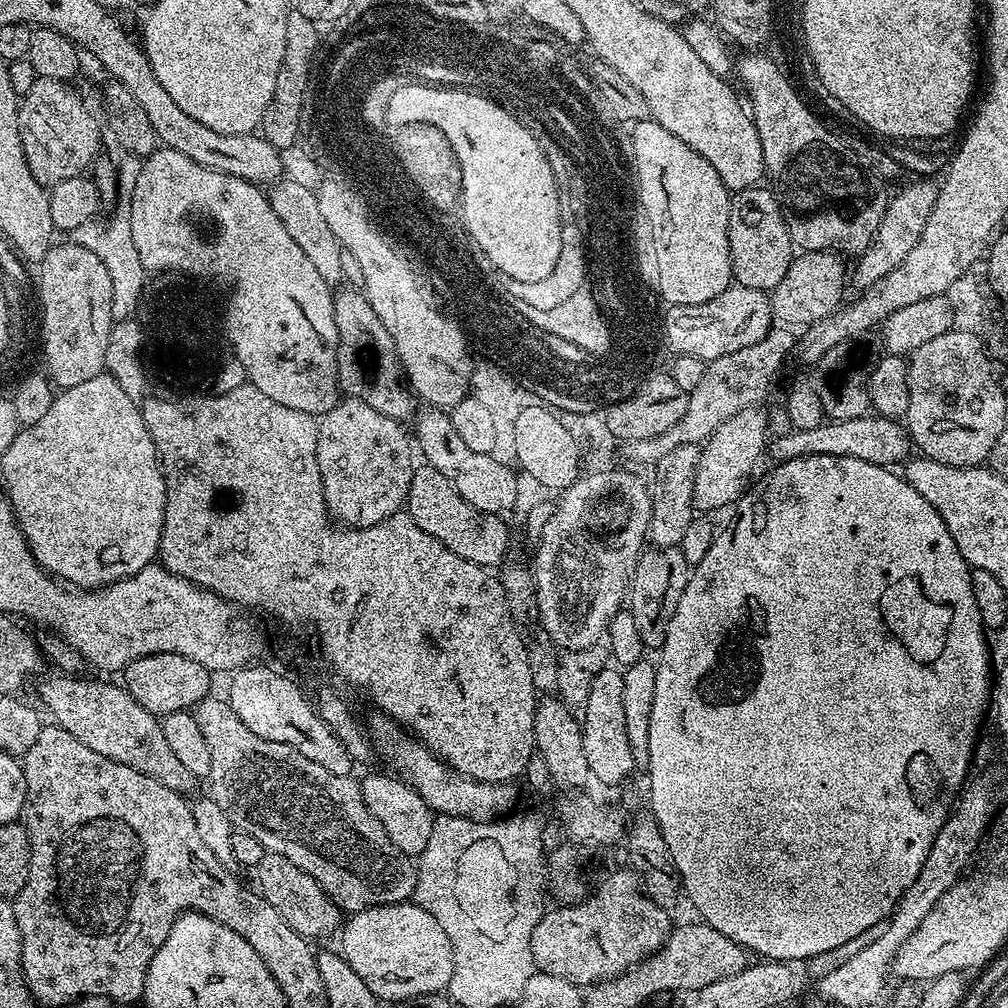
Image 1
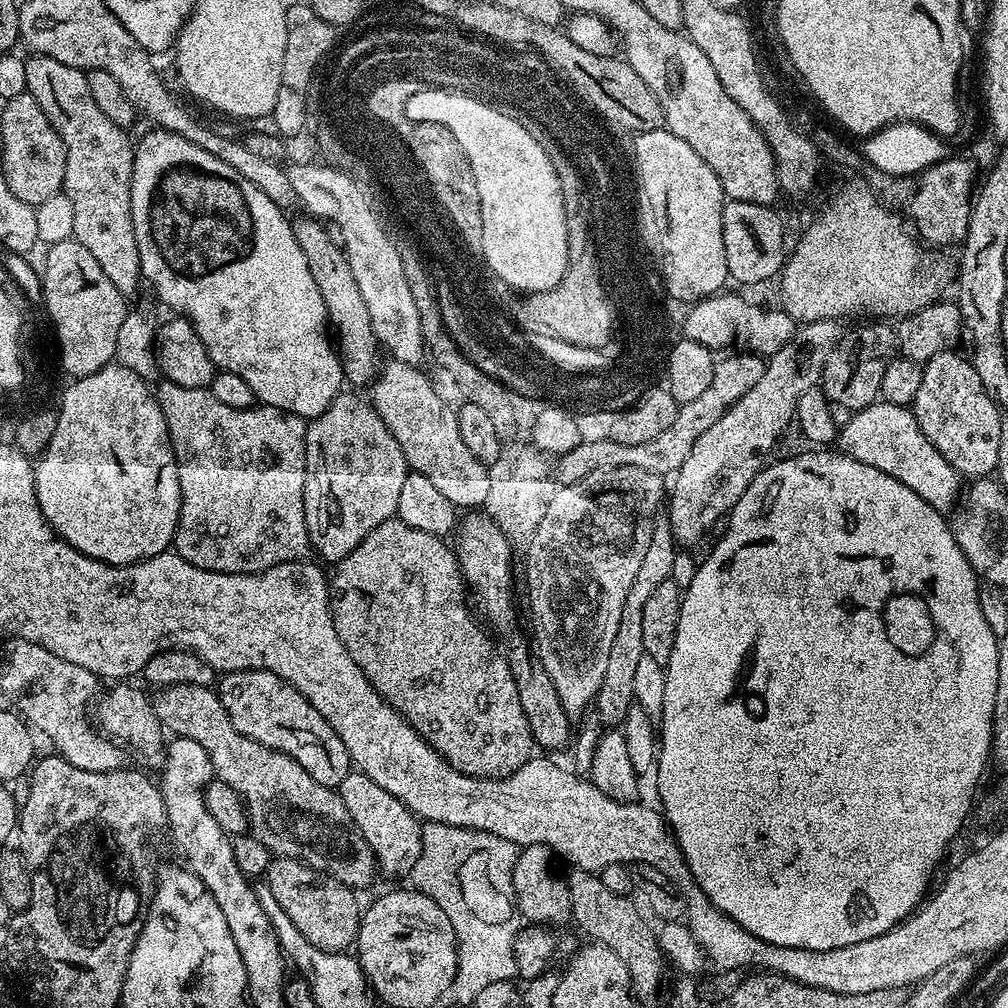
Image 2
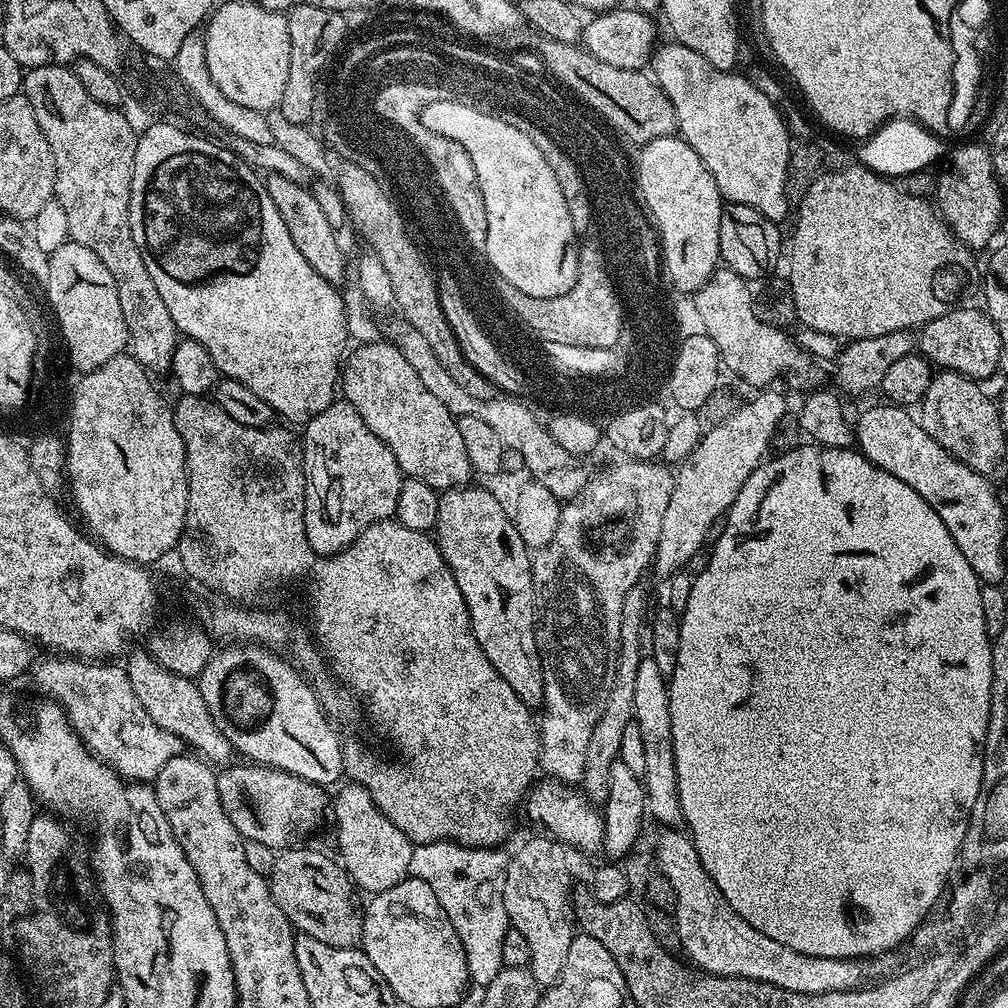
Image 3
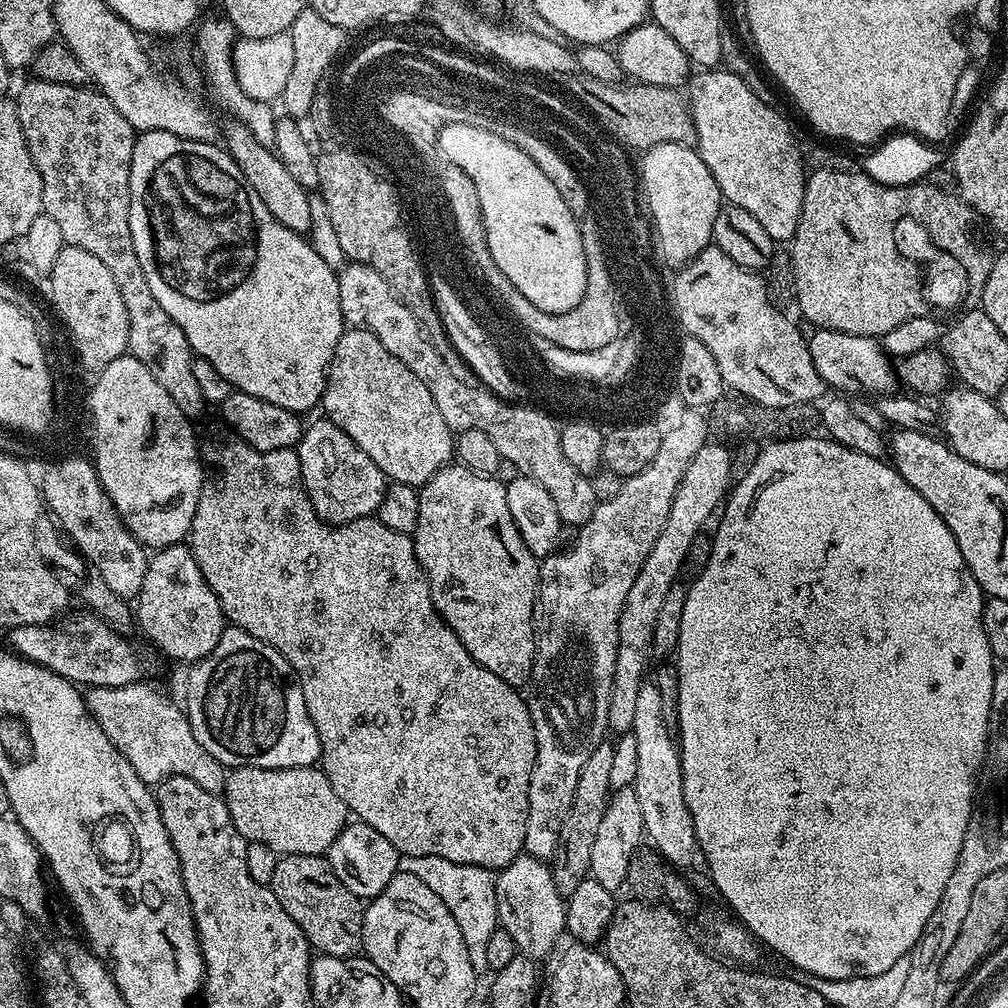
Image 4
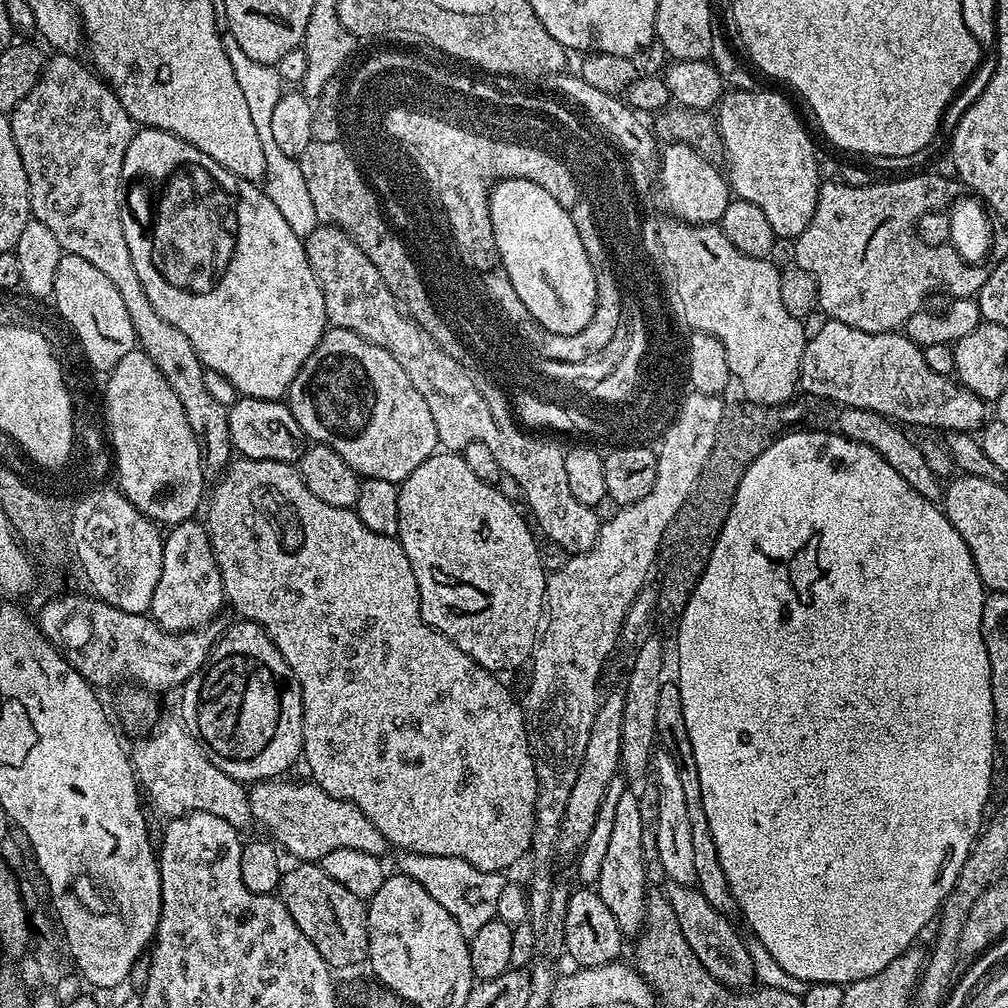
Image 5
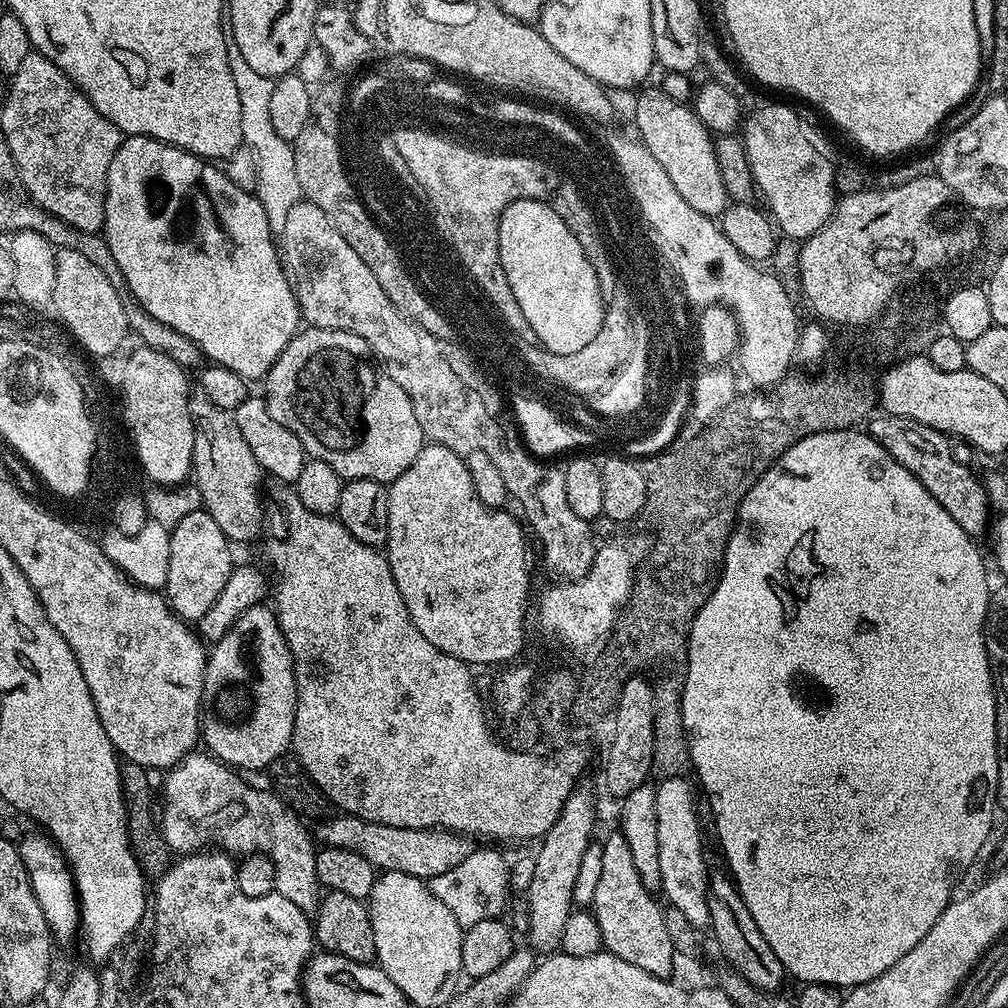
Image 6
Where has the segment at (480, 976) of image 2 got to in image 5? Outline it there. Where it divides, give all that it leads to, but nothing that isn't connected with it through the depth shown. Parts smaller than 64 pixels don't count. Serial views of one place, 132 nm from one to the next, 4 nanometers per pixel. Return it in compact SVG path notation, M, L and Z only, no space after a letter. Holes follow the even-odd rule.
M404 852L396 860L399 875L409 876L414 882L418 882L418 886L422 886L422 890L426 890L426 894L430 894L430 898L434 898L445 909L446 914L450 914L450 918L454 918L454 922L458 922L458 926L462 930L462 934L472 937L478 934L478 930L482 926L486 926L486 922L496 919L496 911L498 910L498 897L502 895L505 884L478 884L474 888L474 866L470 866L470 862L466 862L462 858L450 858L449 856L427 856L426 854L418 854L417 852Z

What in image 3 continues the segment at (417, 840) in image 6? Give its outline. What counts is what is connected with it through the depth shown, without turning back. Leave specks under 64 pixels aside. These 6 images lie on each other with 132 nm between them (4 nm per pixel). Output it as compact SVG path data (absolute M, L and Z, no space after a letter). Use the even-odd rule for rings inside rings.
M239 762L240 764L229 763L227 766L229 768L219 769L216 772L216 781L218 782L218 798L222 798L222 810L226 810L226 818L230 818L230 822L234 822L234 830L238 830L238 834L244 837L245 840L253 840L254 842L263 842L265 846L270 846L271 848L277 850L283 850L290 848L296 845L299 845L301 842L307 841L304 840L320 823L324 820L324 812L329 811L330 800L324 797L325 789L319 784L310 782L306 778L298 778L294 774L289 772L284 772L281 768L270 768L262 764L254 764L251 762Z

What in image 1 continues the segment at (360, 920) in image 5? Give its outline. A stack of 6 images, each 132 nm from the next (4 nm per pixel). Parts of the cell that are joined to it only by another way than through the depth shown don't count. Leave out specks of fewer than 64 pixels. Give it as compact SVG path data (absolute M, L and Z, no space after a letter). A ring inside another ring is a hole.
M265 852L262 862L258 862L254 870L254 876L260 883L258 885L260 895L266 898L266 902L270 902L270 906L274 906L274 910L278 910L278 914L282 914L282 918L286 918L286 923L299 936L317 942L316 940L330 935L332 931L335 933L341 927L340 907L328 897L326 890L322 890L318 882L314 882L314 878L310 878L310 874L306 874L306 870L294 866L290 858L282 854Z

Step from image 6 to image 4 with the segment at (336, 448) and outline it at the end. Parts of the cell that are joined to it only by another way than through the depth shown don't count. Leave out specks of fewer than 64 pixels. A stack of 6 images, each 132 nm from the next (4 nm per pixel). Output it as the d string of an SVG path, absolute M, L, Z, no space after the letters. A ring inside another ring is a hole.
M359 326L349 327L338 338L336 353L328 367L328 381L324 387L324 399L322 401L323 415L332 420L370 458L374 458L374 466L382 470L389 481L397 484L410 484L422 486L439 468L445 468L454 456L454 433L450 426L446 426L446 418L438 411L438 405L434 398L430 398L430 390L374 334L366 328Z

